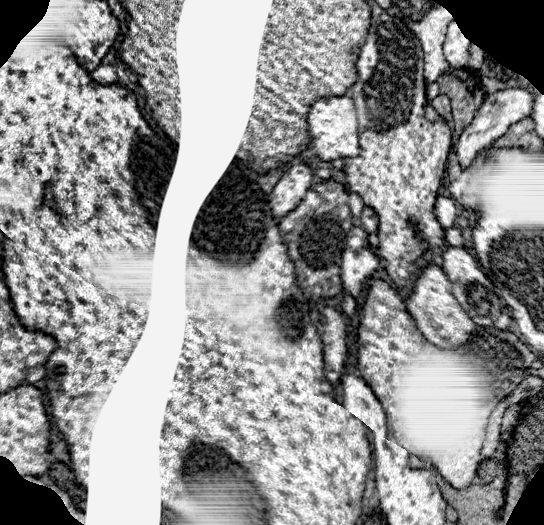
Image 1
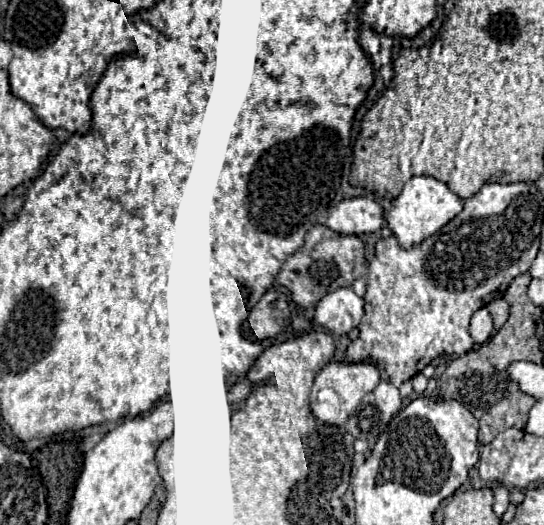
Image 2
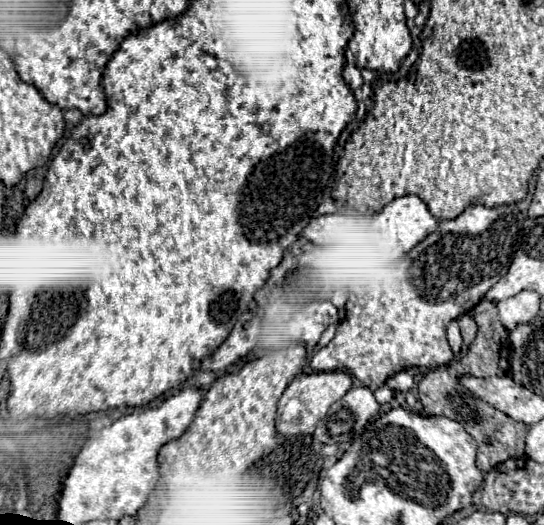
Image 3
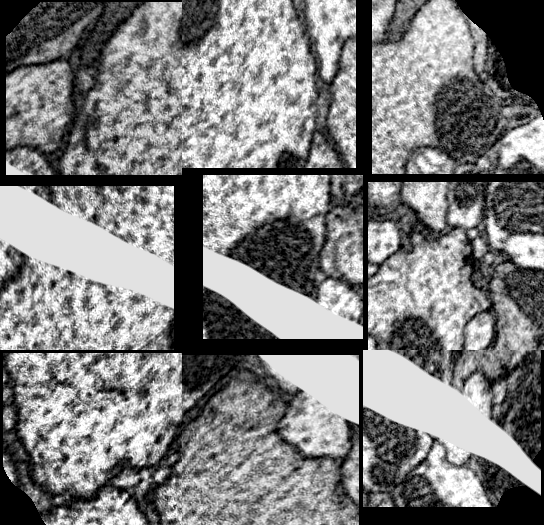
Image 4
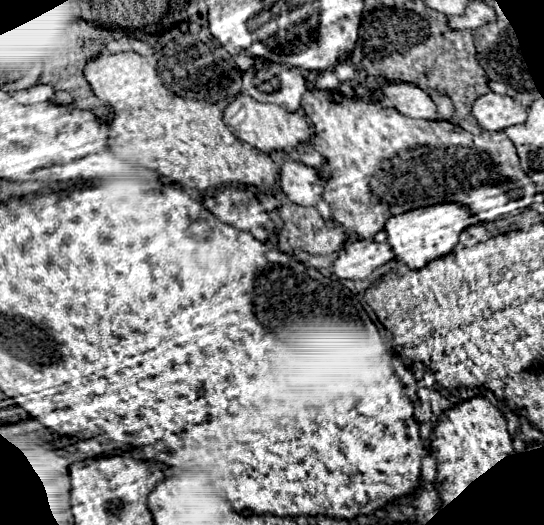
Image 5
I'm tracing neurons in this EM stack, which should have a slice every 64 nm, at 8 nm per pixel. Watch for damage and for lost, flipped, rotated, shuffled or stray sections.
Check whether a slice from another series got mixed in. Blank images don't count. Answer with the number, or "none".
none

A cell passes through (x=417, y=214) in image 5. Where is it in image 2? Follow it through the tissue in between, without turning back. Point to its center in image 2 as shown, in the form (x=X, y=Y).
(x=426, y=204)

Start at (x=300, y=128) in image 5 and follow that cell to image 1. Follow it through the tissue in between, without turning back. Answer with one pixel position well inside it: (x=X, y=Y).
(x=442, y=319)

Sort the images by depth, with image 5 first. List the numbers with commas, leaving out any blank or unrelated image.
5, 4, 2, 3, 1

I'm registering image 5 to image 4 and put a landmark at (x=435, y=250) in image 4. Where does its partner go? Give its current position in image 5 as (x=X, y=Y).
(x=318, y=128)

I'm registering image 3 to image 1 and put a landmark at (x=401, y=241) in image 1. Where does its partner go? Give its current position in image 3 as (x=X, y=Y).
(x=344, y=350)

